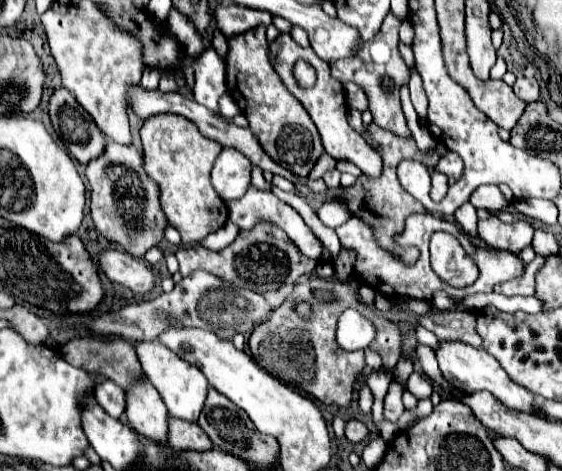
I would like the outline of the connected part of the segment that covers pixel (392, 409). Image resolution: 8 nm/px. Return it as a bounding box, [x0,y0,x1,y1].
[384,381,404,423]

